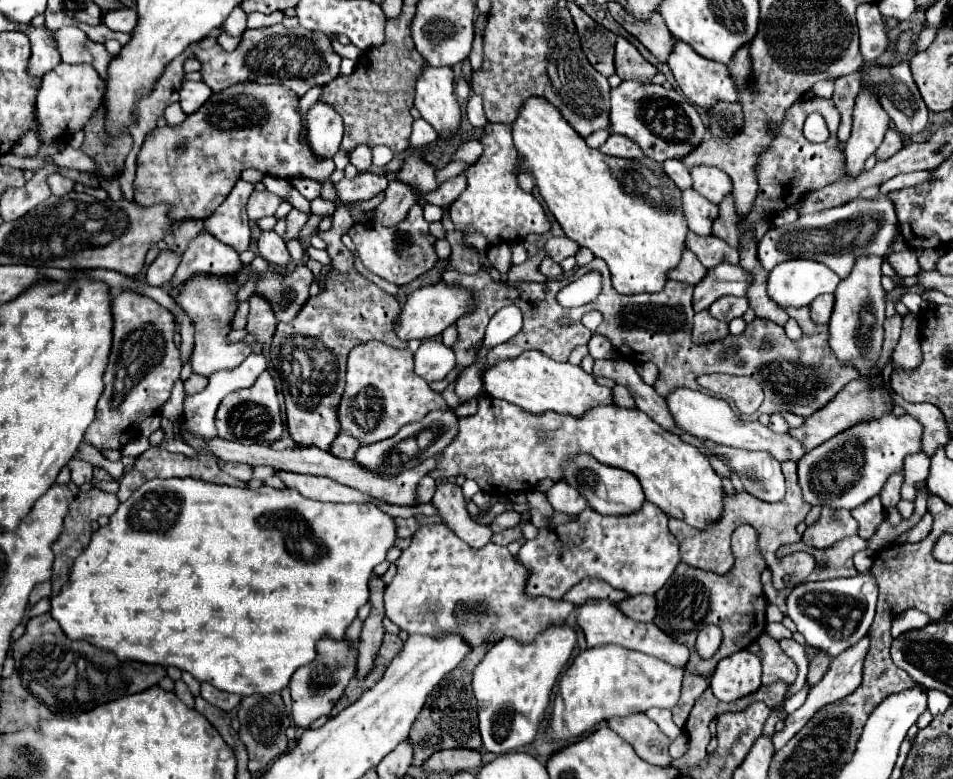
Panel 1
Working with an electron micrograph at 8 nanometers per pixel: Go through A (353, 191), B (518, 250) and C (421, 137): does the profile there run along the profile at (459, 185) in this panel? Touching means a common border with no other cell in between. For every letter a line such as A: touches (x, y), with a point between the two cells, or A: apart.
A: apart
B: apart
C: apart

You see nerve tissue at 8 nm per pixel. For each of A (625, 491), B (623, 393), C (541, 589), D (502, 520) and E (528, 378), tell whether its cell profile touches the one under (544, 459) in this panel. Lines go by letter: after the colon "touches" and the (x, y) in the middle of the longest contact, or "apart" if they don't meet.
A: touches (606, 464)
B: touches (625, 407)
C: touches (658, 507)
D: apart
E: touches (548, 411)

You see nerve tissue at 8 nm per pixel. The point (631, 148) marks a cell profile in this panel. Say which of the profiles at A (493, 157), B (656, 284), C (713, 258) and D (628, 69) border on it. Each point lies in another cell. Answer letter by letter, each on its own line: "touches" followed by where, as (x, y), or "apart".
A: apart
B: touches (618, 156)
C: apart
D: apart

